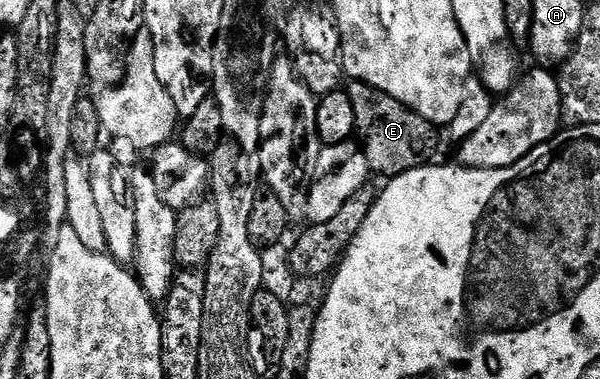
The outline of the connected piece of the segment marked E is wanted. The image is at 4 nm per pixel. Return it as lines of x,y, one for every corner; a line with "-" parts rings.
349,82
346,87
350,97
350,105
354,105
354,125
356,126
355,138
364,149
364,156
368,162
368,170
373,176
384,175
385,180
398,177
402,173
410,173
410,169
431,164
440,147
438,128
435,123
426,121
418,113
414,113
409,107
404,107
394,97
374,89
368,83

